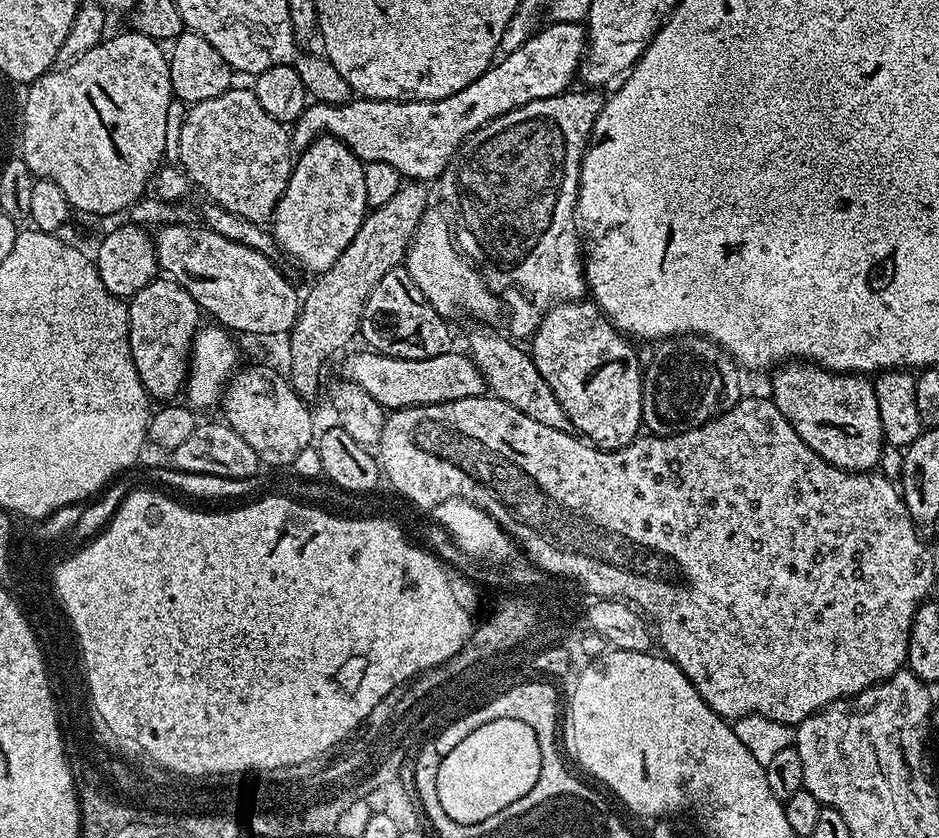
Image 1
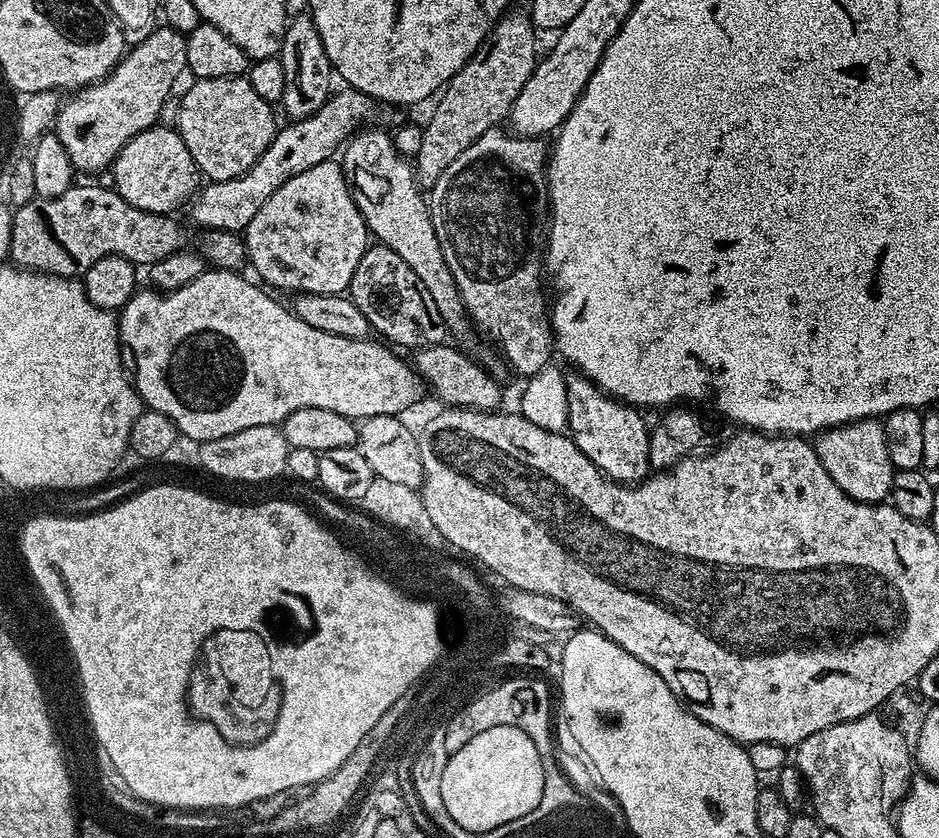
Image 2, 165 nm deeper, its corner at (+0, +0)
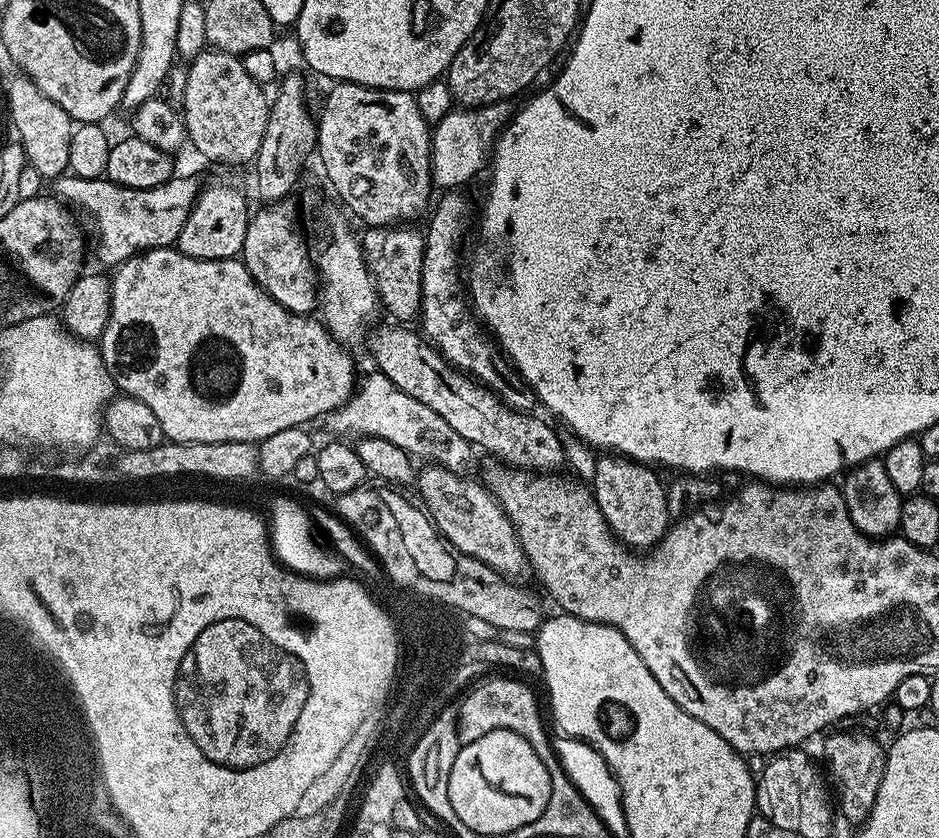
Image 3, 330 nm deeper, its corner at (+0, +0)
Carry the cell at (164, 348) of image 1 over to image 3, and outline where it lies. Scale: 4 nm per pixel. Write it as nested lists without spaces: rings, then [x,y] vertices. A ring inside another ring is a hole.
[[[228,180],[205,183],[196,205],[190,210],[190,218],[186,218],[186,226],[182,226],[175,247],[182,254],[199,260],[230,260],[239,257],[244,251],[249,219],[248,200],[240,193],[238,185]]]

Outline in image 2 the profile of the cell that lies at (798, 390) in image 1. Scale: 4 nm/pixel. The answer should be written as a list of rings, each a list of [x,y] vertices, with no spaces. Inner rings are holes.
[[[879,419],[855,420],[839,424],[836,428],[825,428],[815,437],[814,447],[826,474],[838,482],[838,486],[850,498],[867,504],[879,504],[892,495],[893,467],[890,454],[886,454],[886,434]]]

